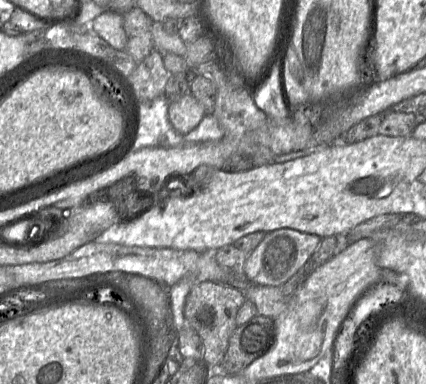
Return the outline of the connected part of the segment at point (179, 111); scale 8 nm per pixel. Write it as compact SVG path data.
M192 94L169 103L169 122L180 133L186 134L192 131L204 116L205 111L202 105Z

